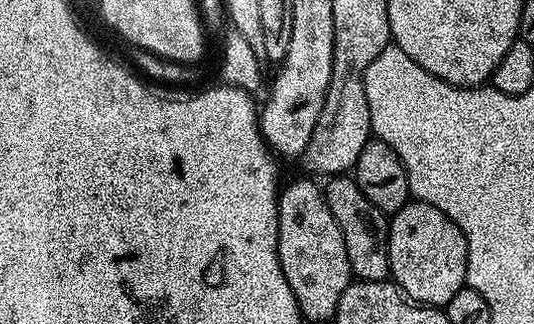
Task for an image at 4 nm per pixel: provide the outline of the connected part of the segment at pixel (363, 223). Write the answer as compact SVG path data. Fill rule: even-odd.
M336 175L329 185L323 186L324 198L330 207L330 215L338 219L342 227L342 239L346 239L346 255L350 259L352 276L358 281L386 281L390 277L390 259L388 258L388 222L389 218L356 185L348 175Z

